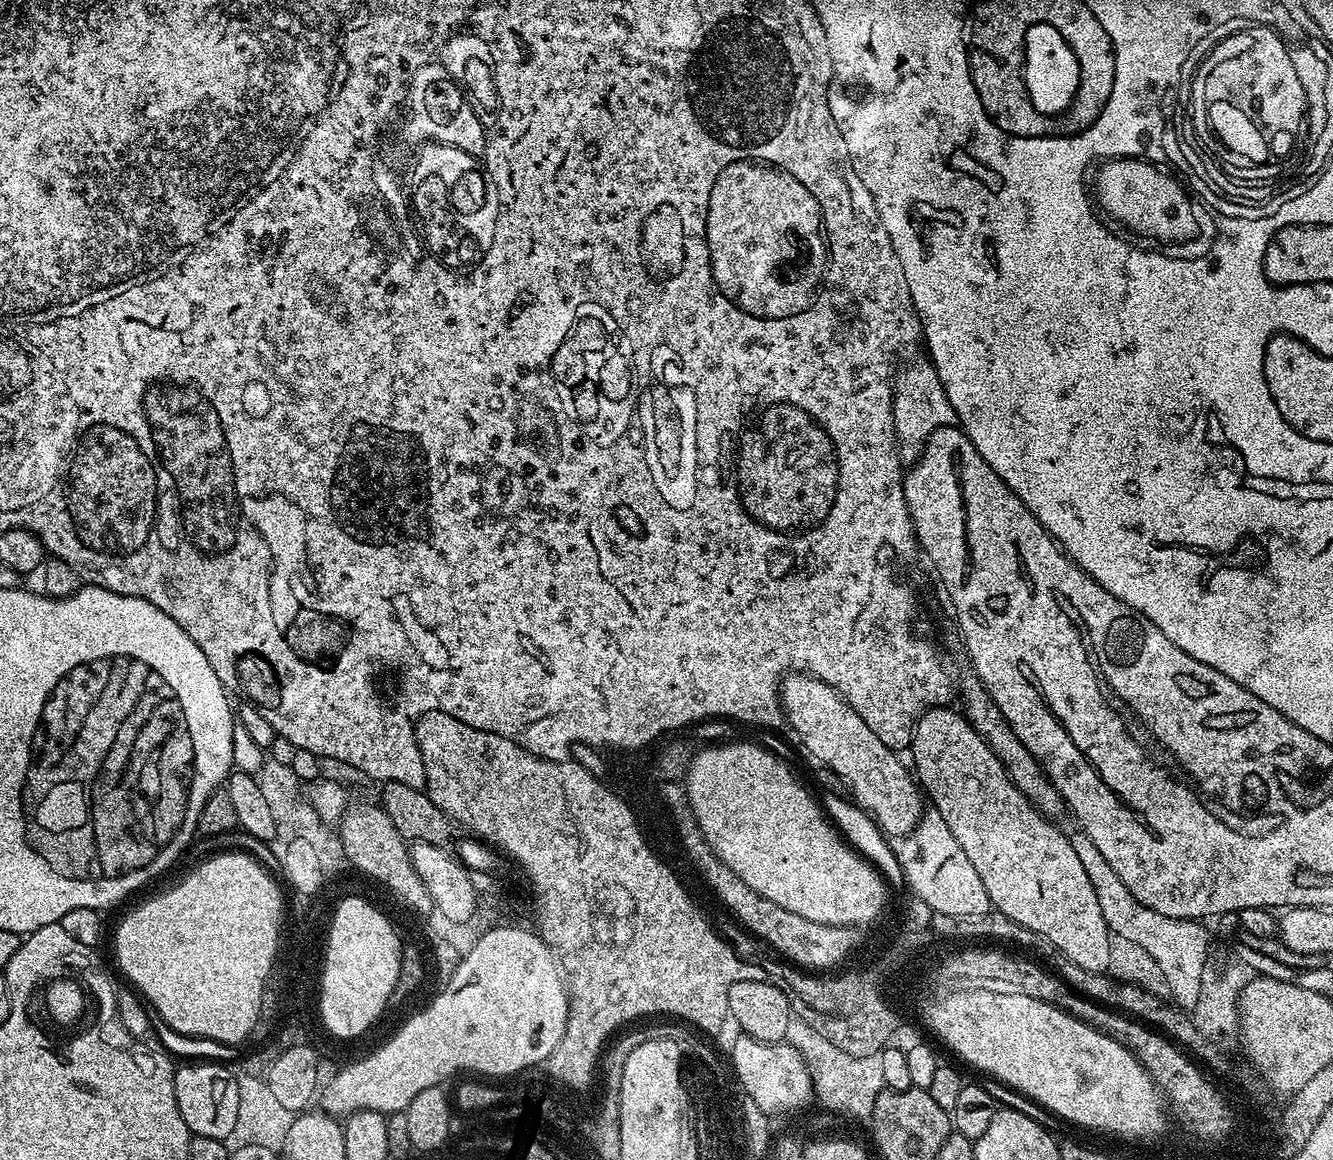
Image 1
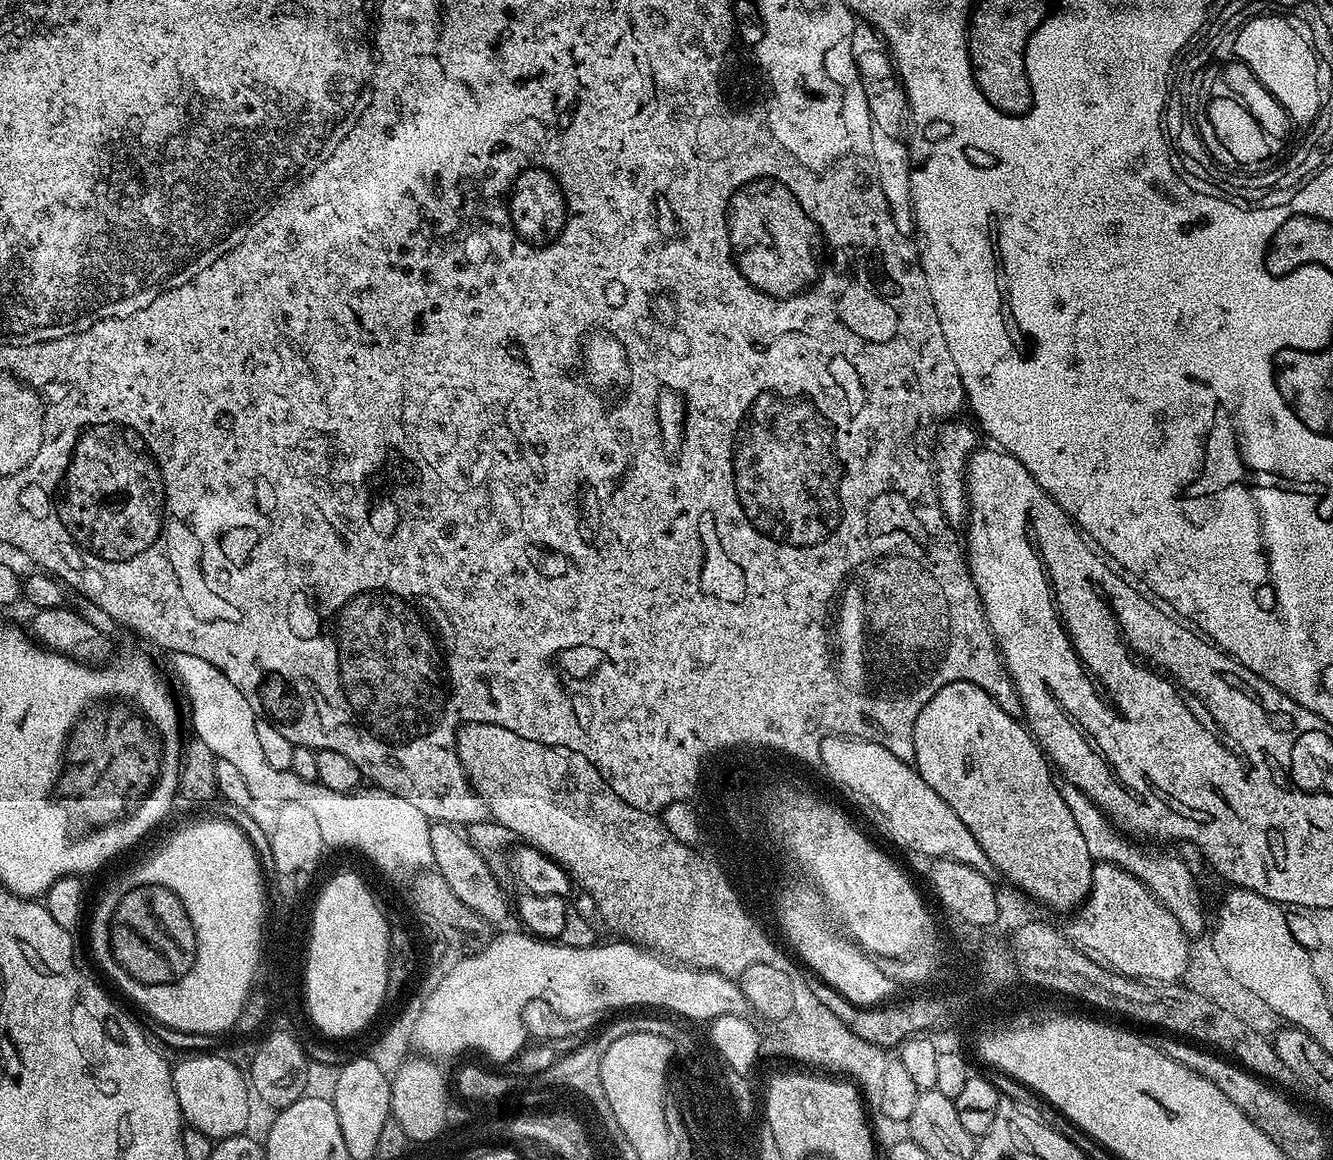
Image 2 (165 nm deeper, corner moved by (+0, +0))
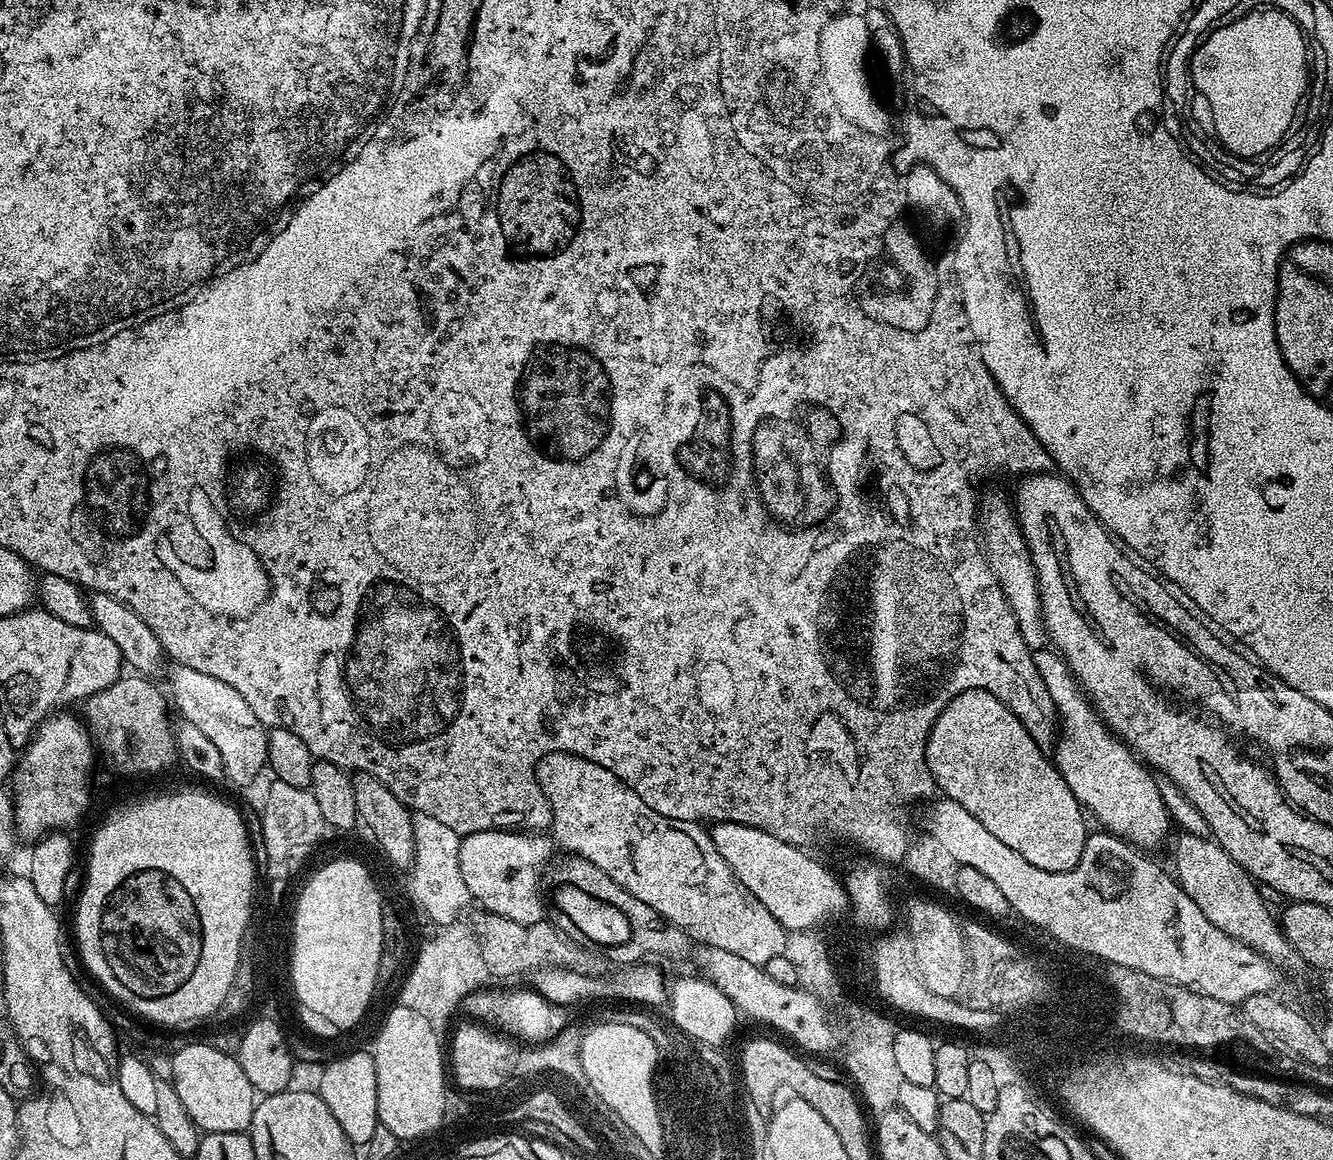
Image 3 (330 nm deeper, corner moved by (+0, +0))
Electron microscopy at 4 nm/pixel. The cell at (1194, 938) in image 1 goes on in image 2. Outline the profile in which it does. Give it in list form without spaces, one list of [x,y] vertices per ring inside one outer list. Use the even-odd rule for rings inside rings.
[[[1068,781],[1059,783],[1059,792],[1065,799],[1066,806],[1069,807],[1070,814],[1073,815],[1074,822],[1082,833],[1082,838],[1085,839],[1086,850],[1089,850],[1093,861],[1117,864],[1132,875],[1136,875],[1150,889],[1155,899],[1178,918],[1184,932],[1189,937],[1196,938],[1196,935],[1203,930],[1206,918],[1200,890],[1187,864],[1174,854],[1156,849],[1159,847],[1147,846],[1126,837],[1084,792]]]

